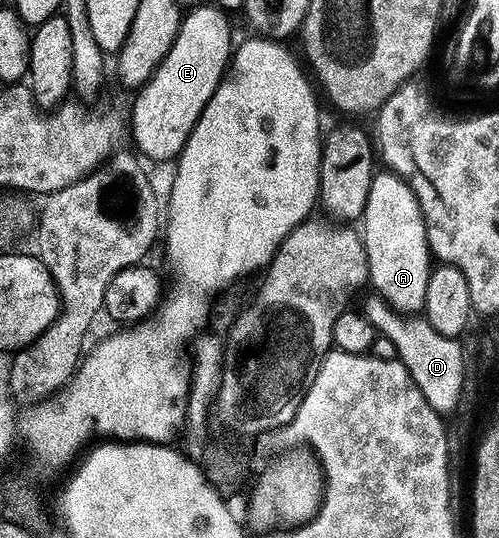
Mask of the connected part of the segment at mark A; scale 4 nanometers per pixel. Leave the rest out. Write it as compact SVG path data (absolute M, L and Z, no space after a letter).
M392 172L384 173L374 177L363 217L369 282L380 298L394 310L403 315L416 315L425 304L431 269L425 217L421 214L421 206L408 182Z

